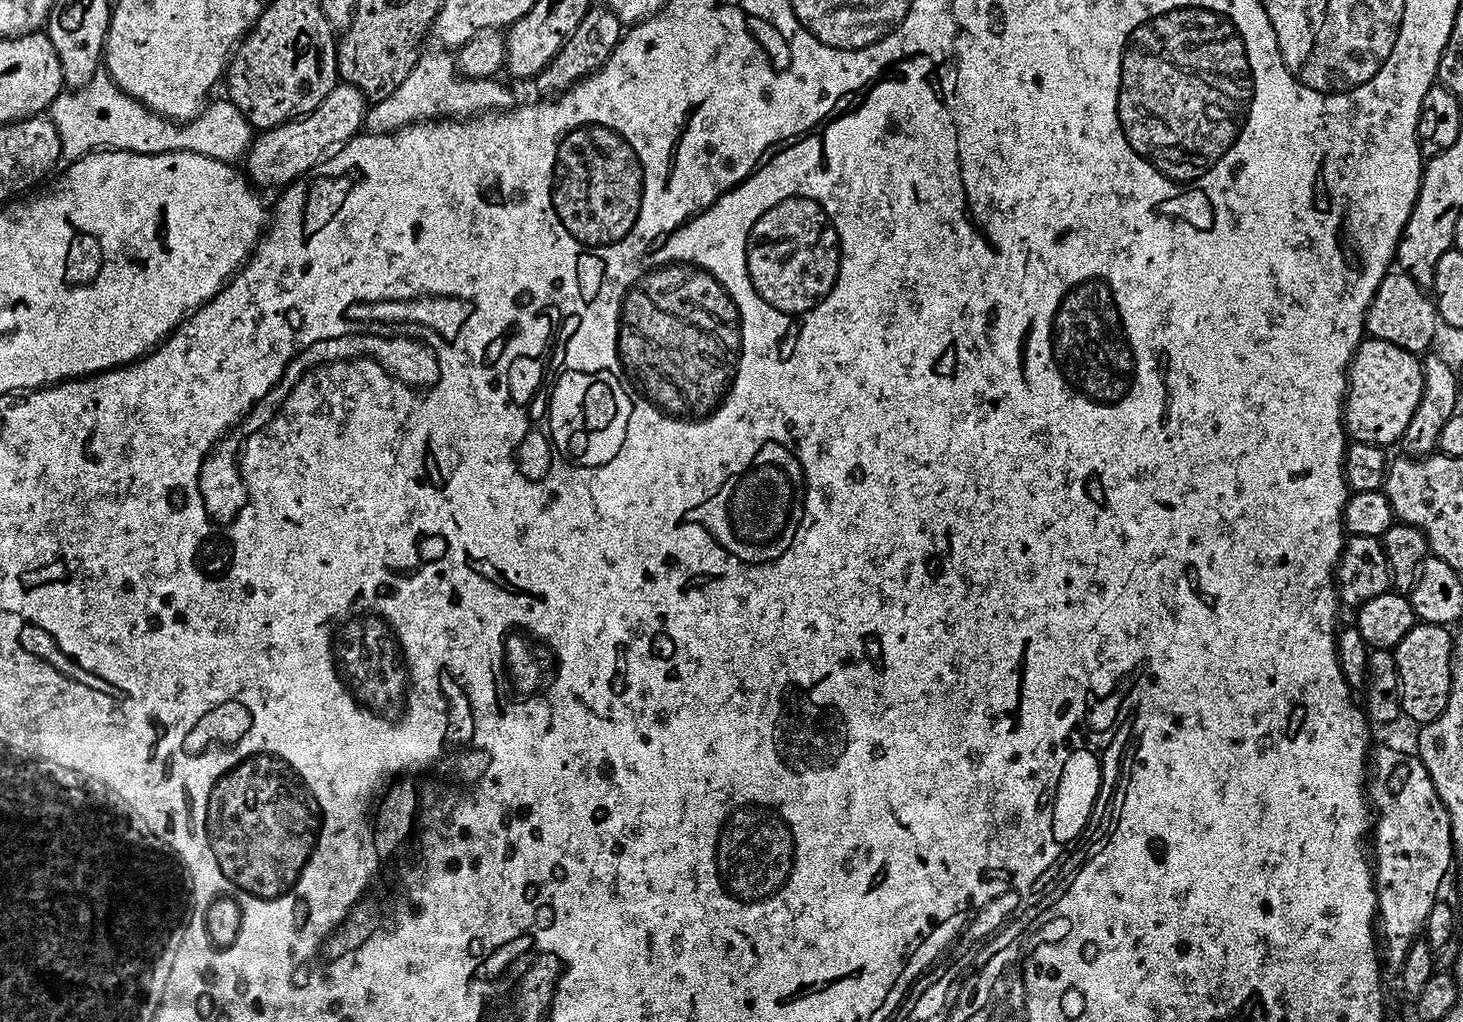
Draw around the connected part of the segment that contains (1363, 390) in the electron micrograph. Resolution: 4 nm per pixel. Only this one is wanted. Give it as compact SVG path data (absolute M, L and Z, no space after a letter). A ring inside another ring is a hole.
M1365 339L1346 376L1346 407L1342 419L1347 435L1357 444L1387 446L1395 440L1396 443L1403 441L1404 432L1420 408L1426 388L1427 375L1415 353L1385 340Z

